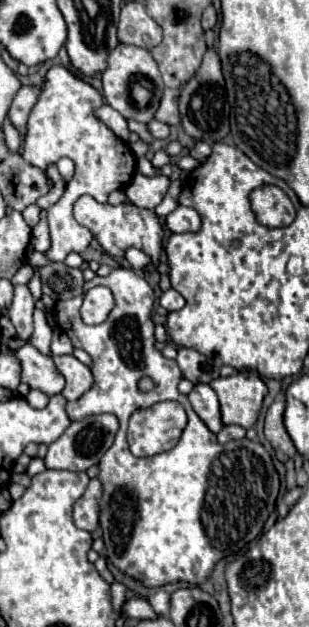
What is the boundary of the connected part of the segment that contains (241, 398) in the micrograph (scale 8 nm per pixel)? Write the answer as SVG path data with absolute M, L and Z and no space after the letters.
M236 373L230 377L214 379L210 387L220 399L224 425L240 425L244 429L250 429L256 423L262 401L268 393L268 387L260 377Z

